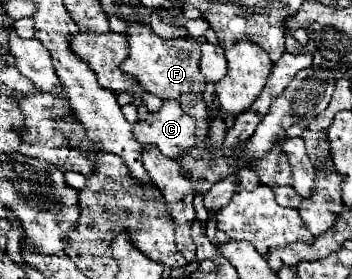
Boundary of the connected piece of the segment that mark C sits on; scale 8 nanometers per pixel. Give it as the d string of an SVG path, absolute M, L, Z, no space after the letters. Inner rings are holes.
M164 100L160 110L150 112L146 120L136 122L134 138L142 146L158 146L168 158L178 158L196 142L196 124L176 100Z

